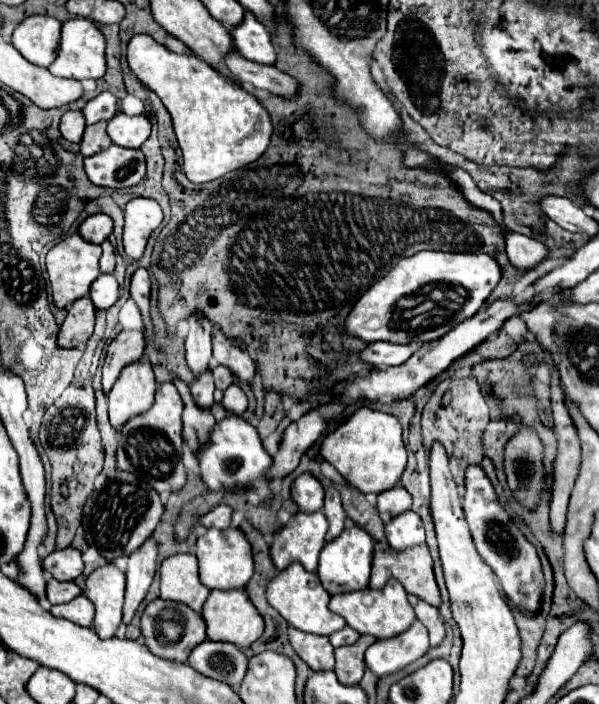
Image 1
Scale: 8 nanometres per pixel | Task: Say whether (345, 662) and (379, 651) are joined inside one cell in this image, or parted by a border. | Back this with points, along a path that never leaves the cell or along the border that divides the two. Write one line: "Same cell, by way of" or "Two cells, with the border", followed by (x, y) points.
Two cells, with the border (367, 669), (365, 663), (365, 653), (366, 650), (372, 644), (374, 644), (374, 642), (376, 642), (377, 639)

